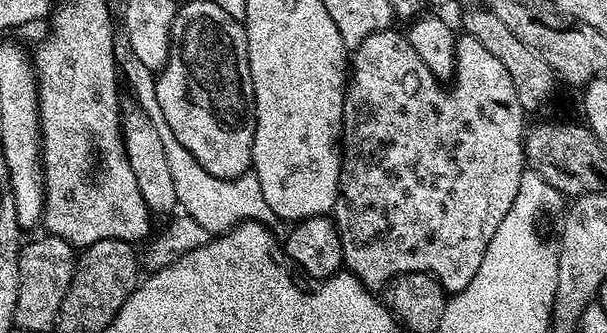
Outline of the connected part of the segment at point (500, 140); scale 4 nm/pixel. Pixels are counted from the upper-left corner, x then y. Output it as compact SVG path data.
M398 29L382 30L369 40L361 43L349 62L349 81L343 96L343 133L341 135L341 165L339 168L339 195L335 201L333 217L335 227L341 236L341 252L343 265L359 283L375 292L386 287L397 276L402 274L431 274L443 285L448 295L461 292L473 276L477 276L477 268L481 268L481 259L485 257L485 248L489 248L489 240L493 240L493 232L501 225L501 220L513 208L513 199L517 196L517 187L521 184L521 176L525 169L523 157L523 139L525 137L525 111L521 100L517 100L517 88L513 84L513 76L505 68L481 40L469 36L466 32L458 35L455 43L455 77L449 88L425 68L421 56L413 52L406 33Z

